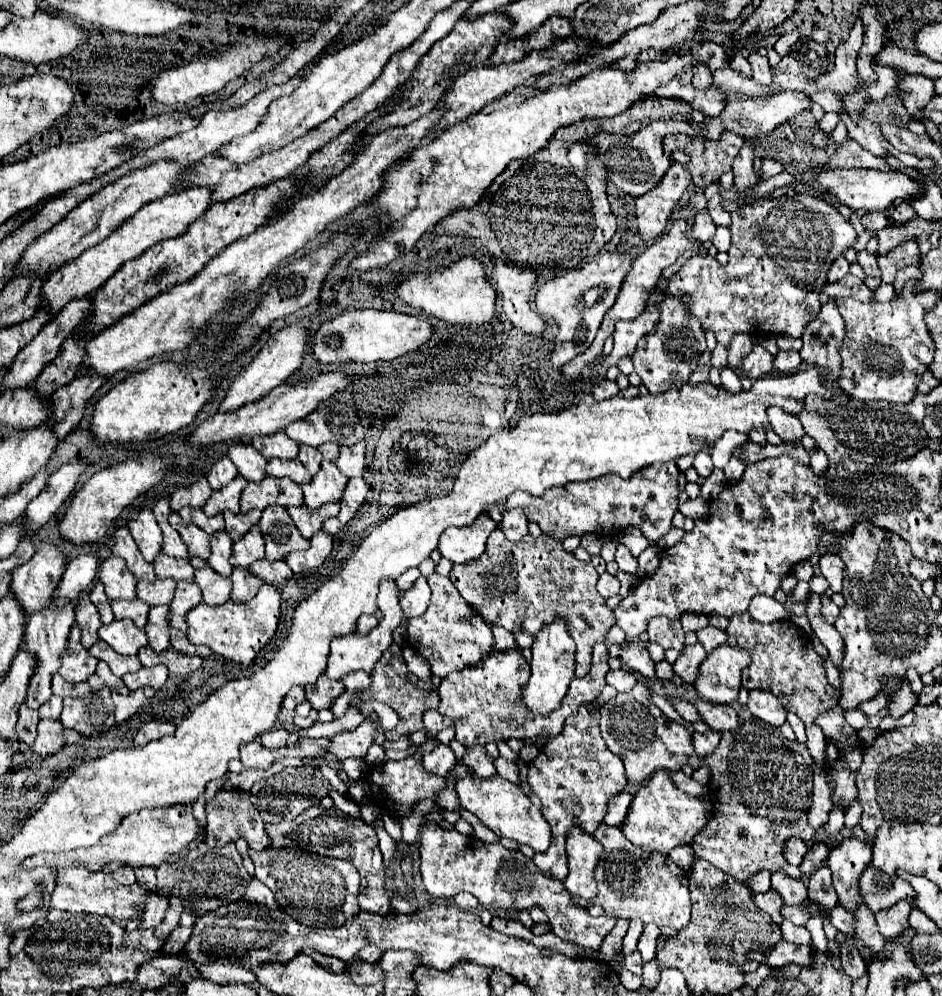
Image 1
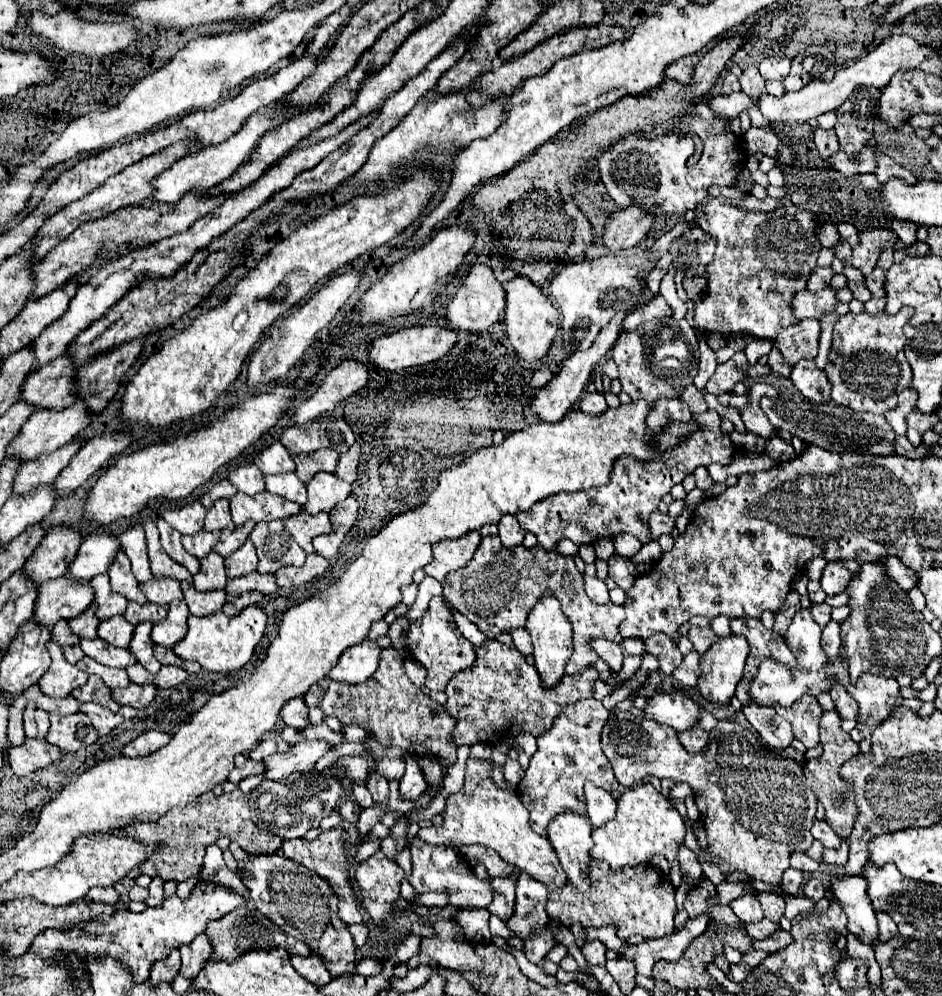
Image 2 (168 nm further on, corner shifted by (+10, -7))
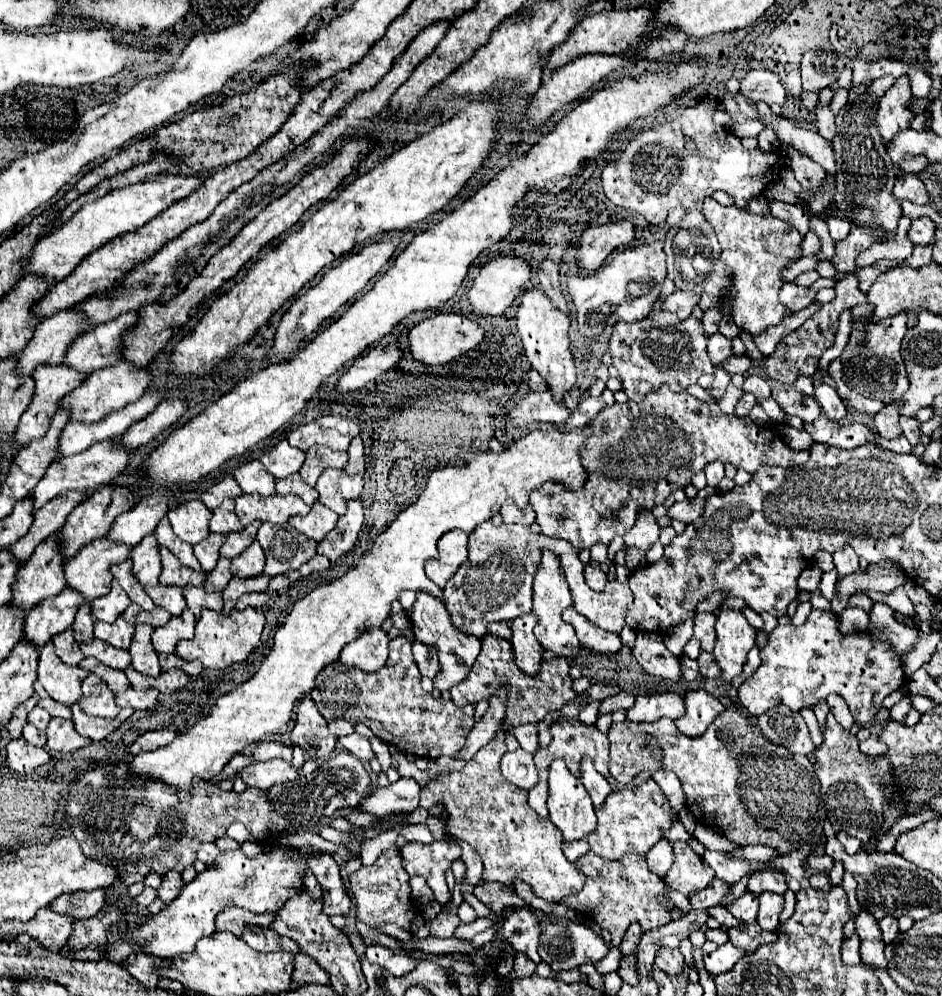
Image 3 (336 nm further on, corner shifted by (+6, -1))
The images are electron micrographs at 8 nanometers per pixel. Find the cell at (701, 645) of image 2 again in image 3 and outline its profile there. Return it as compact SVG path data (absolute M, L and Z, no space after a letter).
M701 612L695 616L695 638L701 642L701 648L705 652L711 652L715 644L715 620L717 618L711 612Z

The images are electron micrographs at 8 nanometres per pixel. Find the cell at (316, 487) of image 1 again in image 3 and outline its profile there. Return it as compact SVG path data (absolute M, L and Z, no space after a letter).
M327 468L319 476L315 490L319 492L319 502L341 516L345 514L347 500L359 498L363 490L363 478L347 476L343 470L337 468Z

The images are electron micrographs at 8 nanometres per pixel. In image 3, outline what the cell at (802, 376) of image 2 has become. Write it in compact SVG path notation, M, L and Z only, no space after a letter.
M819 384L815 386L815 398L817 402L821 404L823 412L831 418L831 420L841 420L847 410L845 410L845 404L841 402L839 394L829 386L829 384Z

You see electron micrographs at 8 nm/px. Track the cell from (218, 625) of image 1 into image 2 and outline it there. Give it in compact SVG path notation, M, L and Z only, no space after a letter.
M247 606L241 614L233 618L225 616L223 612L217 612L205 618L189 616L189 632L181 642L173 646L173 652L181 660L201 664L201 668L209 672L221 672L221 674L233 672L243 668L251 660L253 650L265 632L265 624L267 624L267 616L257 606Z

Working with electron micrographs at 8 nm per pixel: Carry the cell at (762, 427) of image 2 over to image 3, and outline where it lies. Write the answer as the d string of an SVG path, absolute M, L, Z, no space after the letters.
M743 394L743 398L739 400L739 404L737 404L737 408L735 408L735 414L741 416L741 418L749 416L751 408L755 406L755 402L757 402L757 398L755 398L753 394Z

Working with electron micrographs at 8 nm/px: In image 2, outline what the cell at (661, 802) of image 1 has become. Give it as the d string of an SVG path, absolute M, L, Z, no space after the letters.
M639 784L629 788L617 800L617 814L611 822L595 828L595 846L591 848L591 858L605 860L613 870L621 870L625 866L637 866L641 862L649 862L653 854L661 852L667 856L671 864L668 878L678 888L681 883L681 871L677 860L677 850L685 838L685 824L675 806L663 798L653 784Z

